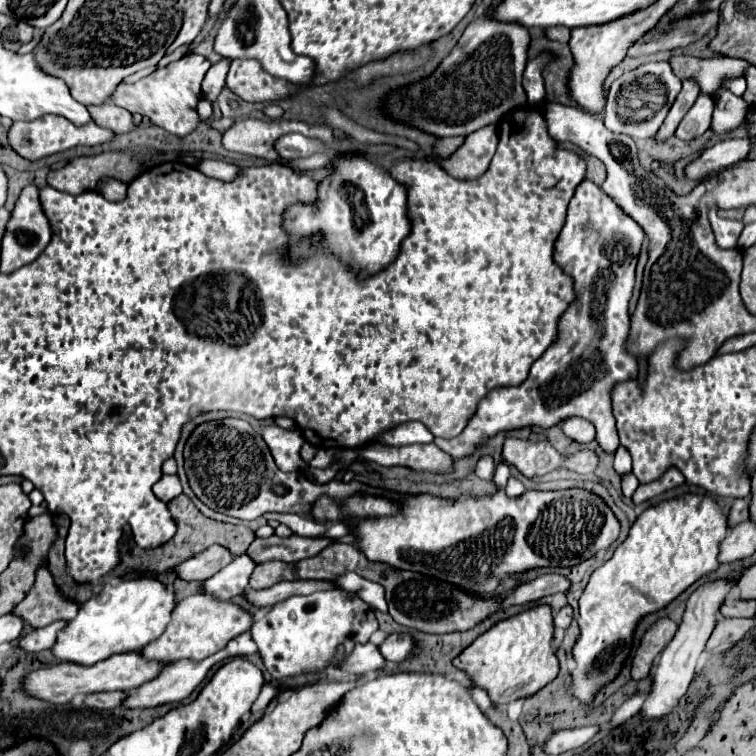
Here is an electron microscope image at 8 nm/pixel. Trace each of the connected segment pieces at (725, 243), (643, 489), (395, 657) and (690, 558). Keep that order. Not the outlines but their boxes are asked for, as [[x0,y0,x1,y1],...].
[[709,210,743,248],[632,480,663,504],[379,632,413,662],[571,492,729,704]]

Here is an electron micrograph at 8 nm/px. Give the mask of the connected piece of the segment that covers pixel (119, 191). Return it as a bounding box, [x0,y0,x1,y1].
[99,180,127,202]

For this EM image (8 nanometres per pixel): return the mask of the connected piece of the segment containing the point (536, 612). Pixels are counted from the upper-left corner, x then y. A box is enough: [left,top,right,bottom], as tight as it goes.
[453,604,559,708]

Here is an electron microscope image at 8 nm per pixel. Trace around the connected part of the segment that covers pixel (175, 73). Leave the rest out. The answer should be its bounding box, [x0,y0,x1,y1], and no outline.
[111,54,211,136]

